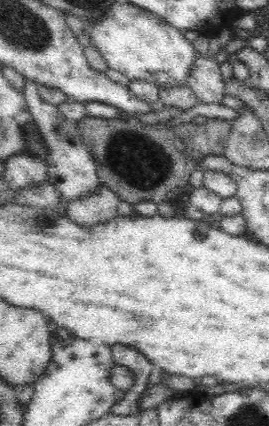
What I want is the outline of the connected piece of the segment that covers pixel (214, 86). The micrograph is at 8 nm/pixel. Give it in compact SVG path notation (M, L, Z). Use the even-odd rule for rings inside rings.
M196 53L188 85L201 103L221 103L226 82L214 57Z

